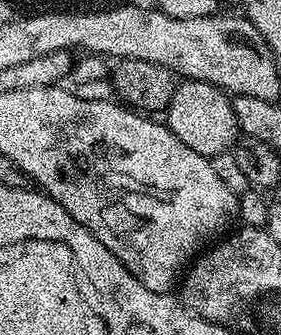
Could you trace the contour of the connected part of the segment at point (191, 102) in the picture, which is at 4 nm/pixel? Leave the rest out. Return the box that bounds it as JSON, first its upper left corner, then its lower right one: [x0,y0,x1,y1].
[166,79,240,157]

